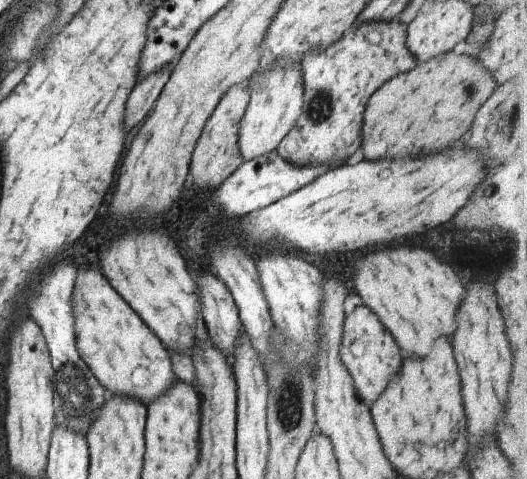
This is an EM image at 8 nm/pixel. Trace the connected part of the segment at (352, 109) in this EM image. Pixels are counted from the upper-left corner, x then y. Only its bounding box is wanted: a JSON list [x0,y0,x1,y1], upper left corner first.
[276,20,417,169]

